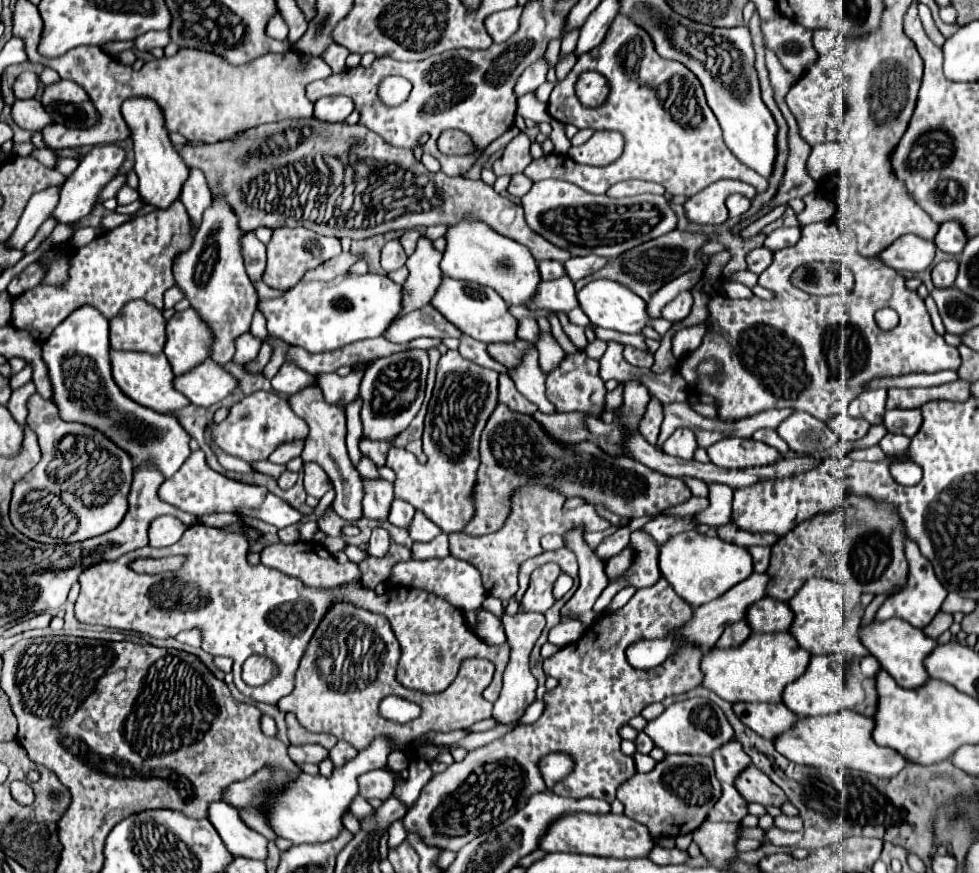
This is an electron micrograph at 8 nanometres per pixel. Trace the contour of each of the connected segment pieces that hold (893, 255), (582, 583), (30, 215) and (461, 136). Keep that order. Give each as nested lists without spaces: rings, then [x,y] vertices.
[[[905,234],[897,242],[893,242],[893,246],[889,246],[881,254],[877,254],[877,258],[885,266],[889,266],[897,272],[901,272],[901,270],[921,272],[933,262],[933,256],[935,256],[935,244],[925,242],[923,238],[917,238],[913,234]]]
[[[579,528],[567,530],[563,534],[565,546],[569,550],[573,550],[579,560],[579,588],[569,598],[569,602],[563,606],[561,614],[563,616],[579,614],[579,620],[583,622],[583,626],[591,626],[591,622],[595,622],[595,618],[597,618],[597,614],[593,612],[593,604],[599,598],[599,594],[605,590],[609,580],[605,578],[603,562],[589,548],[589,544],[585,542],[583,536],[585,536],[585,532]]]
[[[49,186],[37,194],[31,196],[13,236],[7,240],[9,246],[13,248],[23,248],[39,230],[39,226],[53,214],[53,210],[57,208],[57,198],[59,198],[61,186]]]
[[[447,130],[439,138],[439,150],[443,154],[451,154],[451,156],[467,156],[467,154],[471,154],[471,150],[475,150],[475,144],[471,142],[471,138],[465,132]]]

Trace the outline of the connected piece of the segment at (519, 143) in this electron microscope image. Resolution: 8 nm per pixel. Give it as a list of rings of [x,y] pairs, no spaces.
[[[519,134],[515,136],[503,150],[501,158],[497,158],[493,162],[493,172],[495,176],[513,176],[517,172],[523,172],[525,166],[529,166],[531,162],[531,154],[529,154],[529,138],[527,134]]]

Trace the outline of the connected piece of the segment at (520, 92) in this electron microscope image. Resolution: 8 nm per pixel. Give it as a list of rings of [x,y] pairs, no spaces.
[[[541,58],[537,60],[533,66],[529,66],[519,78],[517,78],[517,84],[513,88],[515,96],[525,96],[529,92],[533,92],[535,88],[539,88],[543,82],[545,82],[545,74],[547,74],[547,62]]]

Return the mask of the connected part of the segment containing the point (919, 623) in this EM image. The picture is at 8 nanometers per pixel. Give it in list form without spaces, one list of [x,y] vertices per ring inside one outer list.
[[[907,540],[905,542],[905,554],[907,554],[907,560],[909,560],[909,578],[907,578],[907,586],[905,590],[889,596],[881,608],[877,610],[875,614],[875,620],[883,622],[883,620],[889,620],[889,618],[901,618],[905,622],[909,622],[911,626],[917,626],[917,628],[923,628],[927,626],[935,614],[941,610],[941,604],[947,596],[947,590],[945,586],[937,580],[935,572],[933,572],[933,566],[929,564],[929,560],[917,550],[917,544],[913,540]]]

